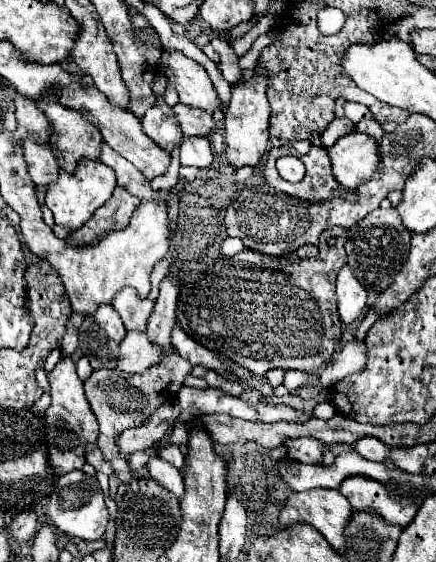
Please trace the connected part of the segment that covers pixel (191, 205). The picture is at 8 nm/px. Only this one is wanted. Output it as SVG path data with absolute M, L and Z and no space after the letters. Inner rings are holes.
M214 177L214 179L196 179L196 181L192 181L190 185L186 185L186 189L184 189L184 193L182 193L182 197L180 197L180 219L178 219L178 227L176 227L176 255L178 255L178 261L180 263L184 263L184 269L182 269L182 273L188 273L188 277L202 277L202 289L196 285L198 281L194 281L194 285L180 285L180 293L178 293L178 307L176 307L176 315L178 315L178 323L180 323L180 327L182 329L186 329L186 333L188 335L192 335L192 339L194 341L198 341L198 343L202 343L206 349L210 349L210 351L214 351L214 353L218 353L220 357L228 357L228 359L232 359L234 363L238 363L240 367L236 367L232 361L228 361L230 365L230 369L242 379L242 381L246 381L248 385L252 385L254 389L262 389L262 391L268 391L270 387L266 385L266 379L264 377L254 377L254 375L264 375L266 371L270 371L270 369L284 369L284 371L288 371L288 369L298 369L298 371L306 371L306 373L310 373L310 375L314 375L314 373L318 373L318 369L320 367L324 367L326 363L330 363L330 359L332 359L332 355L334 355L334 351L336 351L336 343L340 341L340 335L342 335L342 323L338 323L338 309L336 309L336 293L334 293L334 283L336 283L336 275L338 275L338 269L342 269L344 265L346 265L346 253L344 253L344 241L346 241L346 231L344 229L340 229L340 227L334 227L334 229L328 229L328 231L324 231L322 235L320 235L320 253L318 253L318 259L310 259L310 261L296 261L296 263L288 263L288 259L286 257L280 257L280 259L276 259L276 257L268 257L268 255L260 255L260 253L256 253L256 251L240 251L238 255L234 255L234 257L224 257L224 255L220 255L220 245L222 245L222 241L226 239L226 233L224 233L224 225L222 225L222 219L224 219L224 211L226 211L226 207L230 205L232 201L230 201L230 189L226 187L226 179L222 179L222 177ZM330 237L334 237L336 239L336 243L334 245L328 245L328 241L330 241Z

